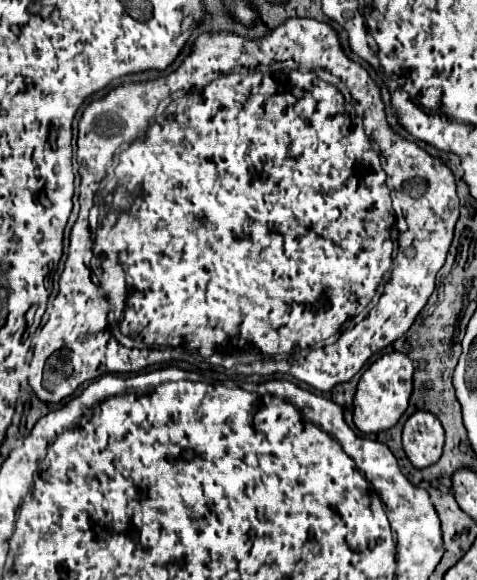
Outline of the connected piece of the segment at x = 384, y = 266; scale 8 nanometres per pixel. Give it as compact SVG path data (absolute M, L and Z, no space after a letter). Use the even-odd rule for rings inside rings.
M290 18L282 26L278 26L270 36L260 38L260 40L248 40L248 38L240 38L236 34L212 34L212 36L202 34L202 36L196 38L192 54L170 76L158 78L154 82L150 80L150 82L142 82L142 84L122 84L122 86L110 90L102 100L94 100L90 106L86 106L86 110L82 114L82 120L80 120L80 126L78 126L78 132L80 134L78 134L78 154L76 154L78 158L76 160L78 160L78 172L80 172L80 216L78 216L70 232L70 254L68 254L68 260L65 263L66 268L64 268L64 272L60 276L60 282L58 282L60 290L58 290L58 296L52 300L52 304L50 304L50 308L46 312L46 324L42 326L40 336L36 340L32 362L30 362L30 376L28 376L28 383L32 386L34 394L40 400L44 400L44 402L60 402L62 398L72 396L74 390L80 384L84 384L88 380L94 380L94 378L100 378L102 372L104 374L132 374L132 372L140 372L140 370L144 370L144 368L148 368L152 364L164 362L164 352L158 352L158 348L138 350L138 348L122 346L112 336L110 324L102 322L102 318L106 320L110 308L116 314L116 322L118 322L122 334L130 336L132 340L140 340L146 346L188 348L188 352L196 352L200 356L210 356L210 354L218 352L222 356L236 358L236 362L238 362L236 372L244 372L244 374L250 374L250 364L246 364L246 360L252 360L252 356L268 356L268 360L252 360L252 374L274 374L274 372L288 374L288 370L290 370L290 376L294 376L296 380L302 380L302 382L310 384L312 388L316 388L320 392L326 392L326 390L334 388L336 384L348 382L366 364L366 360L374 352L382 350L384 346L392 344L394 340L398 340L400 336L404 336L408 332L408 328L412 326L412 322L416 320L418 312L424 308L426 300L430 298L430 294L432 294L432 290L436 286L436 274L438 274L438 270L442 268L442 264L446 260L446 254L448 254L448 248L450 248L450 242L452 242L452 234L454 234L454 224L458 220L458 206L460 204L458 204L458 196L456 196L454 174L448 170L448 166L444 162L432 158L428 152L420 150L414 142L408 142L408 140L400 138L398 134L394 134L390 130L390 126L386 122L380 90L374 84L374 80L368 76L368 72L360 64L352 62L344 54L340 42L338 42L338 34L328 24L312 20L312 18ZM276 60L294 60L300 68L292 70L284 62L274 64ZM258 64L272 64L272 66L268 66L266 72L262 72L262 70L256 70ZM236 66L250 68L250 70L256 70L256 72L248 72L248 74L232 72ZM304 68L324 68L326 72L330 72L330 74L338 76L342 82L346 82L346 86L348 86L346 100L350 100L350 104L356 102L356 104L362 106L370 138L374 142L374 146L378 146L378 150L382 152L382 160L384 160L384 170L386 172L380 166L378 154L370 148L370 140L364 134L362 124L354 124L354 116L348 110L348 106L344 102L344 96L332 84L326 84L314 72L304 70ZM208 74L228 75L221 75L210 86L206 86L204 90L198 90L198 92L176 92L176 90L186 88L186 86L196 86ZM162 84L170 92L176 92L176 94L172 96L172 102L164 110L164 114L160 114L156 118L154 126L148 128L148 122L150 122L150 118L154 118L158 102L162 100ZM122 144L130 144L130 148L120 152L118 166L114 168L114 176L112 176L112 180L108 180L106 188L98 194L98 206L94 206L92 198L94 198L100 182L104 180L106 170L112 166L114 152ZM386 183L392 190L394 188L399 190L399 186L403 186L403 191L405 190L404 186L408 188L408 210L401 210L397 204L392 204L390 190L388 190ZM100 212L102 212L102 218L100 218L100 226L96 230L96 242L94 242L94 248L92 248L92 232L95 233L95 231L90 230L90 226L92 228L97 227ZM90 252L94 252L94 258L92 258L90 266L92 266L92 272L98 276L98 282L100 282L102 288L96 286L90 280L90 270L86 266L86 258L90 258ZM342 324L344 324L343 329L346 330L342 330L342 334L340 334L340 338L336 342L332 342L328 346L316 348L318 344L322 344L324 340L334 336L342 328Z

